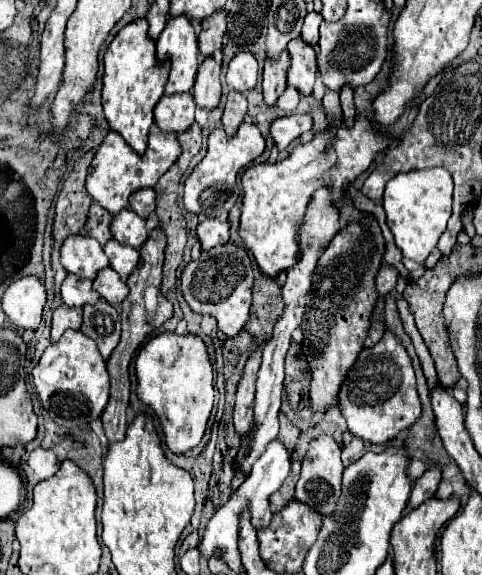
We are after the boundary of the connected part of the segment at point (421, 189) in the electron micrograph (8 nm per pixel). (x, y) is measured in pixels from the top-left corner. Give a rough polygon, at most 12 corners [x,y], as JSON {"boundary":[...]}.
{"boundary":[[443,168],[397,174],[383,194],[405,258],[423,264],[451,218]]}

